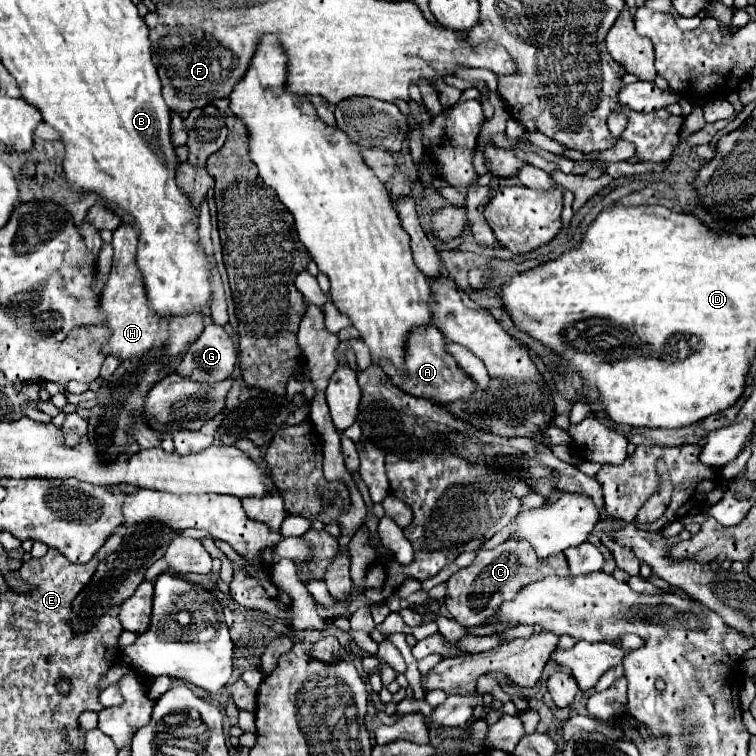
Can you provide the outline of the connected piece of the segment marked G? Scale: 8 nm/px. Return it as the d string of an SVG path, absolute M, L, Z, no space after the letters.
M208 323L200 337L190 345L176 373L196 379L196 383L216 383L232 375L238 361L236 347L224 327Z

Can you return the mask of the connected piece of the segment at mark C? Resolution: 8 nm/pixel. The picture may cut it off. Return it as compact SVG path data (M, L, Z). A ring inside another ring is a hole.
M510 539L496 549L480 549L476 553L476 559L470 567L454 573L450 577L448 585L448 595L446 595L446 607L450 615L462 625L462 627L480 627L490 623L500 605L504 601L512 601L520 589L526 585L540 581L548 575L558 575L558 577L570 577L568 561L564 553L556 553L546 557L544 561L538 559L530 543ZM472 583L474 583L474 593L472 593Z

